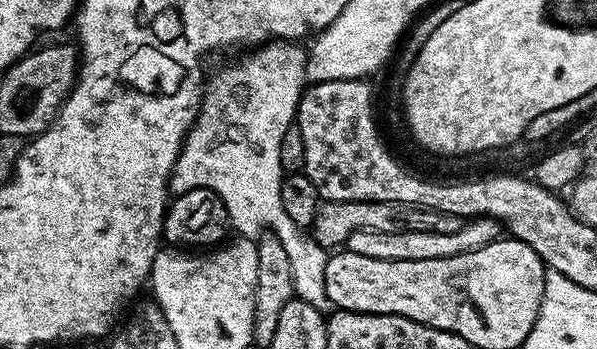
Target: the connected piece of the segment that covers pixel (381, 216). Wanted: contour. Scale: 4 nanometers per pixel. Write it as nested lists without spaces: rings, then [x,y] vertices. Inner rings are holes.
[[[322,201],[314,218],[312,234],[318,244],[327,249],[345,248],[348,237],[361,231],[376,233],[456,233],[463,219],[433,211],[427,207],[413,207],[400,201]]]

